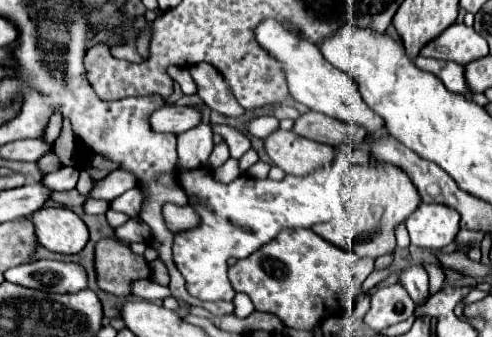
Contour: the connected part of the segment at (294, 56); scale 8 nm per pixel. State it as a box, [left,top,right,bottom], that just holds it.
[255,19,383,133]

